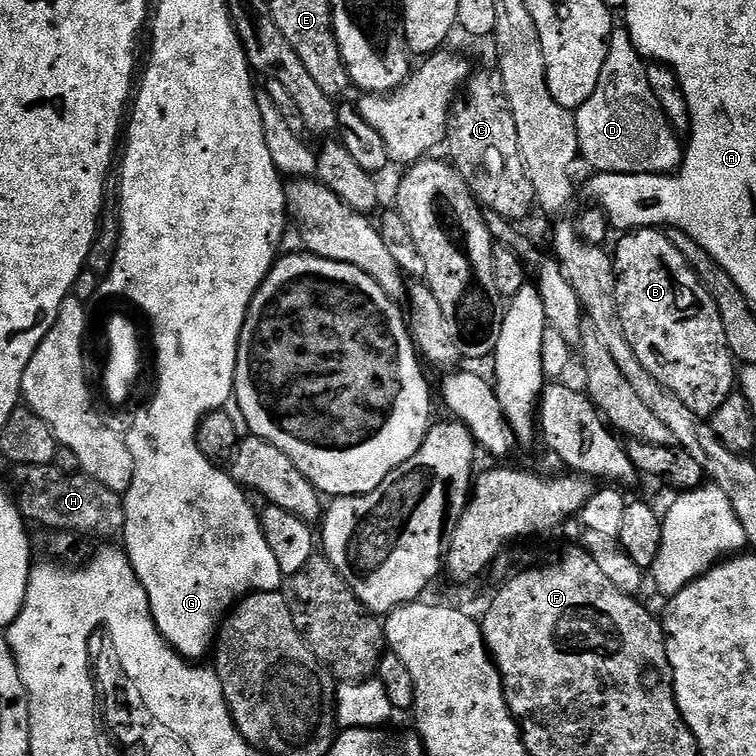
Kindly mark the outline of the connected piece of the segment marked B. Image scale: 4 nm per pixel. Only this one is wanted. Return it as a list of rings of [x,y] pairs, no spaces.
[[[637,228],[625,231],[621,236],[624,237],[616,244],[614,263],[616,266],[616,289],[618,290],[618,318],[622,318],[622,330],[626,330],[626,339],[630,341],[630,346],[634,346],[634,354],[638,354],[638,362],[642,362],[642,366],[646,366],[646,370],[658,380],[663,388],[672,392],[694,414],[710,418],[716,413],[718,406],[722,406],[722,402],[726,402],[726,398],[731,396],[737,387],[736,376],[738,380],[738,364],[733,360],[732,351],[726,342],[726,330],[722,330],[722,318],[718,306],[712,295],[706,290],[706,286],[696,276],[696,271],[688,265],[686,258],[682,258],[682,254],[678,254],[678,246],[674,246],[674,242],[670,242],[667,231],[658,228]]]

